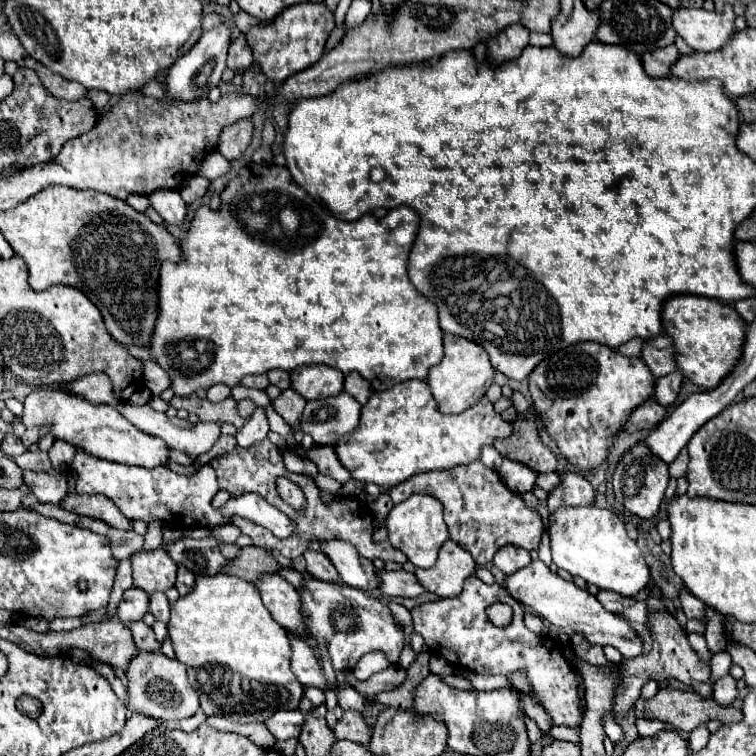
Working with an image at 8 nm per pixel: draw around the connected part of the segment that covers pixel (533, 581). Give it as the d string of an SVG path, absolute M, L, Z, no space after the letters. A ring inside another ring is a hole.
M531 561L525 569L509 575L505 581L505 589L525 607L535 611L539 617L547 619L555 627L569 629L581 633L589 643L595 645L611 645L623 653L623 657L639 657L643 653L643 639L639 633L621 617L607 611L595 595L587 589L581 589L573 581L563 579L561 575L553 575L543 561Z

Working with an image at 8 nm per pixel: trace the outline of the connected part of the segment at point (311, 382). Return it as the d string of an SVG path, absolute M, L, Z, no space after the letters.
M325 365L297 367L291 371L291 387L307 401L339 395L343 391L343 381L345 375L341 375L341 371Z

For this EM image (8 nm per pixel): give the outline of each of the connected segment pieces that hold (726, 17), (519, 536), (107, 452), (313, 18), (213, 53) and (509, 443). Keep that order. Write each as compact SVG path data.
M731 5L723 13L681 7L673 15L673 27L695 51L717 51L735 33L735 13Z
M481 461L455 467L451 471L429 471L407 479L405 483L391 489L393 503L405 501L413 493L427 493L439 499L445 507L445 523L455 543L473 553L477 565L491 563L497 549L505 545L523 547L533 551L539 547L543 535L543 521L537 511L531 511L519 493L507 489L497 471L485 467Z
M55 387L33 389L25 397L25 411L21 415L21 421L27 429L31 429L31 427L45 429L45 425L51 425L49 433L55 439L63 439L77 449L85 449L91 455L111 459L117 463L153 469L157 465L167 465L171 461L169 459L171 447L167 447L167 443L163 439L157 439L149 433L139 431L115 407L91 405L83 397L69 395Z
M299 3L285 9L271 23L251 27L247 37L253 49L253 59L261 67L263 75L275 83L283 83L293 73L299 73L315 65L323 57L325 43L333 27L335 27L333 13L327 11L323 3Z
M215 25L213 29L205 31L201 35L201 39L191 47L191 51L187 51L183 57L179 57L175 61L175 65L169 69L167 73L167 97L169 99L179 99L179 101L197 101L201 97L207 97L209 89L213 85L217 85L221 81L221 73L225 71L227 63L227 49L231 45L231 31L227 25Z
M533 417L529 419L517 419L515 423L515 435L511 435L509 439L501 439L495 443L495 449L511 459L511 461L519 461L523 465L527 465L529 469L537 471L537 473L549 473L557 469L557 459L555 455L543 445L537 429L535 429L535 421Z

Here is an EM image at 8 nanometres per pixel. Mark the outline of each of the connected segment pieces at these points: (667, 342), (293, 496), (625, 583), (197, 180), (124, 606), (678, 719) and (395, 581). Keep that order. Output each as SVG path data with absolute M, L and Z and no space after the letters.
M659 335L643 345L643 361L649 365L655 377L665 377L677 369L675 347L667 335Z
M281 477L281 479L277 479L277 487L279 487L281 499L285 499L291 507L295 507L295 509L305 507L305 495L303 495L303 491L295 483L291 483L289 479Z
M561 507L549 521L547 531L551 537L553 563L599 589L615 591L623 597L635 597L651 585L651 571L637 543L627 535L625 523L609 509L591 507Z
M195 175L195 177L191 177L191 179L187 181L187 185L181 189L181 197L185 199L187 205L191 205L193 201L201 199L201 197L209 191L209 187L211 187L211 181L209 181L209 179Z
M135 587L123 593L123 599L117 607L117 615L123 623L139 621L147 611L149 611L149 595L145 595L145 591L135 589Z
M663 687L653 699L639 699L635 703L635 715L645 717L645 719L665 721L673 725L677 731L685 731L685 733L691 733L693 729L697 729L699 725L705 725L711 719L717 719L721 723L739 723L743 719L741 711L735 707L721 707L713 699L705 699L697 695L695 691L679 691L671 687Z
M377 571L381 575L381 593L389 597L419 597L425 593L413 573L407 571Z

